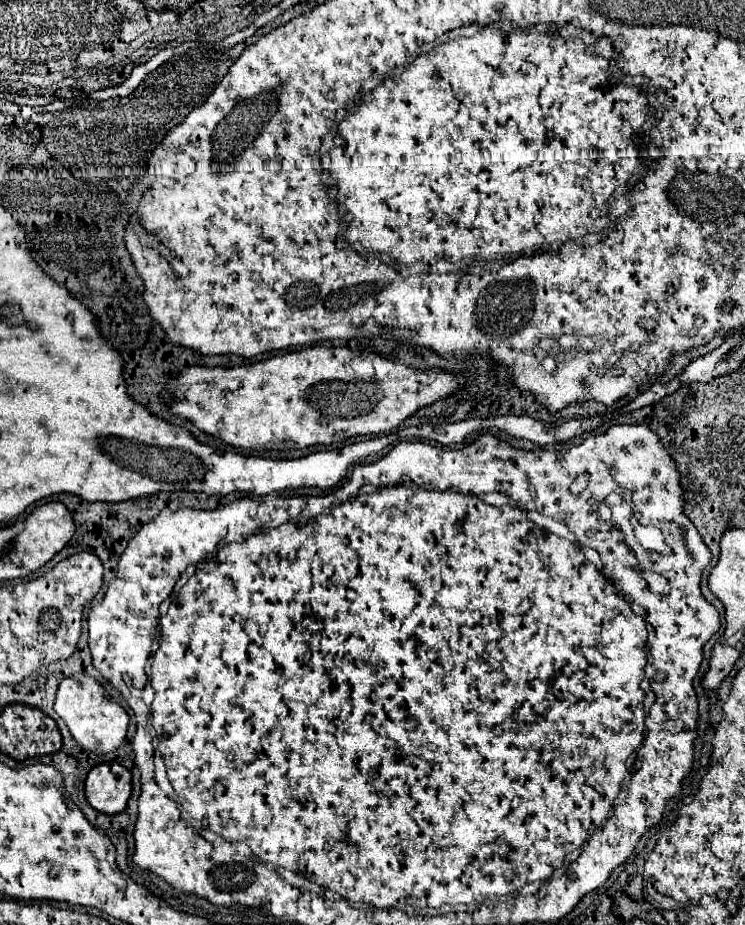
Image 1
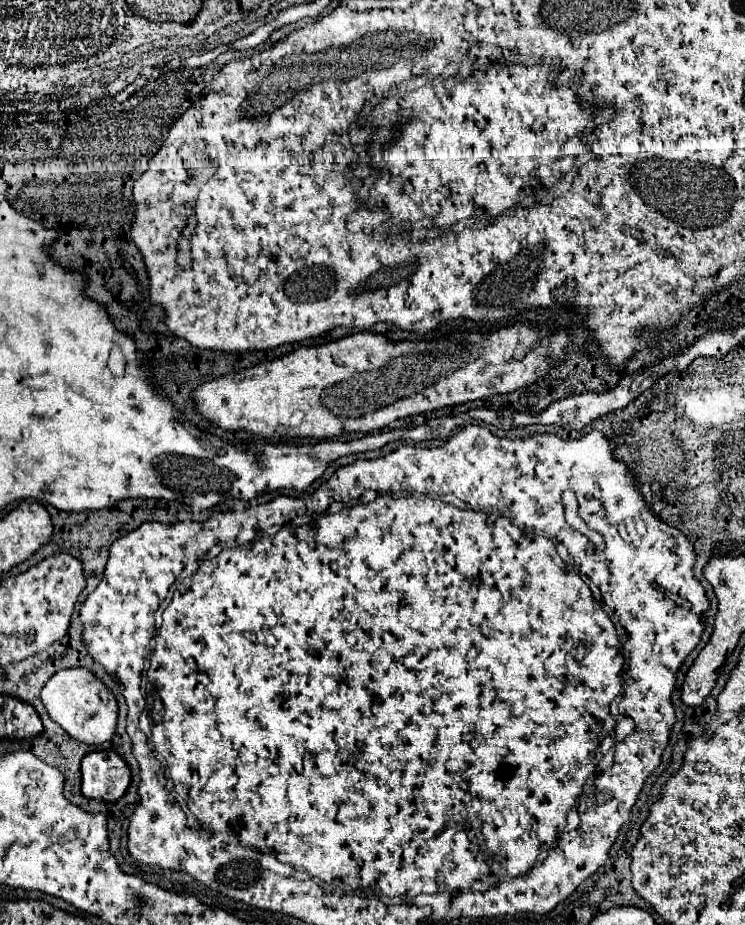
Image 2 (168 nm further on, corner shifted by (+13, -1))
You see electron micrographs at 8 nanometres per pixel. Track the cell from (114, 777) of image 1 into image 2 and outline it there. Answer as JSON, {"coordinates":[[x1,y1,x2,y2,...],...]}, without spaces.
{"coordinates":[[90,752,82,758,82,796,116,802,130,784,130,770,116,752]]}

